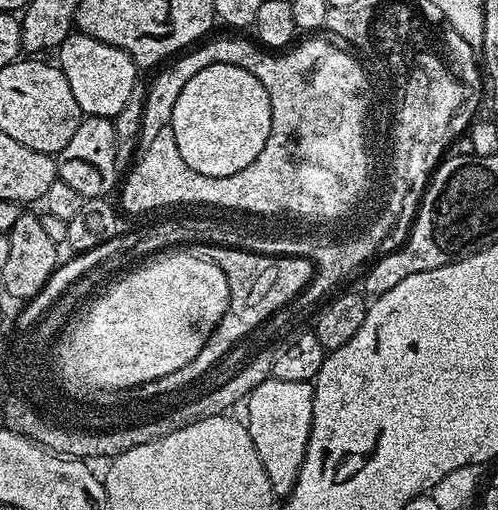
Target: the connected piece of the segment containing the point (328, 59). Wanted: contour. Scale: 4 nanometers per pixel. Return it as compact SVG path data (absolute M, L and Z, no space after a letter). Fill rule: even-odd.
M319 37L304 38L307 39L304 43L296 42L282 53L272 53L250 38L249 40L208 38L182 52L178 57L172 58L166 66L159 69L164 69L164 71L156 70L155 80L147 83L147 96L143 102L143 120L139 134L139 150L136 151L135 158L126 172L127 180L123 185L121 183L121 195L131 195L133 191L141 189L141 191L155 191L156 204L170 203L177 199L201 199L209 203L250 207L261 211L290 210L320 216L336 216L337 213L344 212L348 204L352 203L364 179L360 120L369 82L367 82L367 75L363 72L362 65L351 56L354 54L350 50L326 38L323 38L324 40L315 38ZM214 63L237 65L253 73L253 77L257 77L257 81L265 85L265 93L269 93L269 105L271 106L269 141L265 141L265 149L257 153L257 161L241 169L241 173L219 177L219 183L215 183L215 177L205 177L197 173L197 169L189 169L189 165L185 165L185 160L177 149L177 141L173 137L173 125L171 124L173 105L177 105L177 97L181 97L181 89L185 89L189 77L201 73L201 69L209 69L209 65Z

